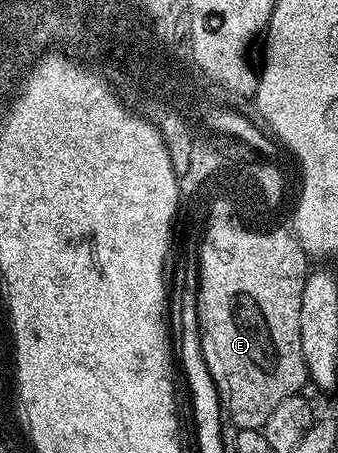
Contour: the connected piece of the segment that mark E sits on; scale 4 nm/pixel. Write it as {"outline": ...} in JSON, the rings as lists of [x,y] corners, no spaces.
{"outline":[[[218,203],[214,207],[213,222],[204,223],[206,236],[198,247],[198,317],[199,333],[202,335],[202,347],[204,361],[208,364],[212,381],[215,382],[219,391],[219,401],[227,420],[235,423],[238,431],[257,431],[265,428],[268,417],[272,417],[272,409],[284,401],[284,397],[292,397],[303,390],[302,386],[307,386],[308,376],[304,365],[304,353],[300,349],[300,297],[304,293],[306,276],[308,274],[308,257],[299,254],[298,247],[292,242],[292,237],[285,229],[277,229],[272,235],[254,235],[243,231],[243,226],[236,225],[231,218],[230,207]]]}

